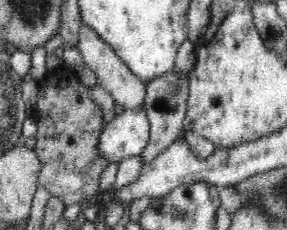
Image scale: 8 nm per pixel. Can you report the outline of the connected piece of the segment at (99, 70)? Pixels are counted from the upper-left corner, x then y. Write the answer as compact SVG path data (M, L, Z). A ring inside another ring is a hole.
M84 22L78 27L78 35L76 45L81 56L87 65L95 72L98 77L98 82L103 90L106 90L111 99L119 105L122 105L125 110L138 108L143 104L146 93L146 83L140 77L133 75L129 66L121 60L121 58L113 51L113 48L105 43L104 38L100 34L95 33Z

